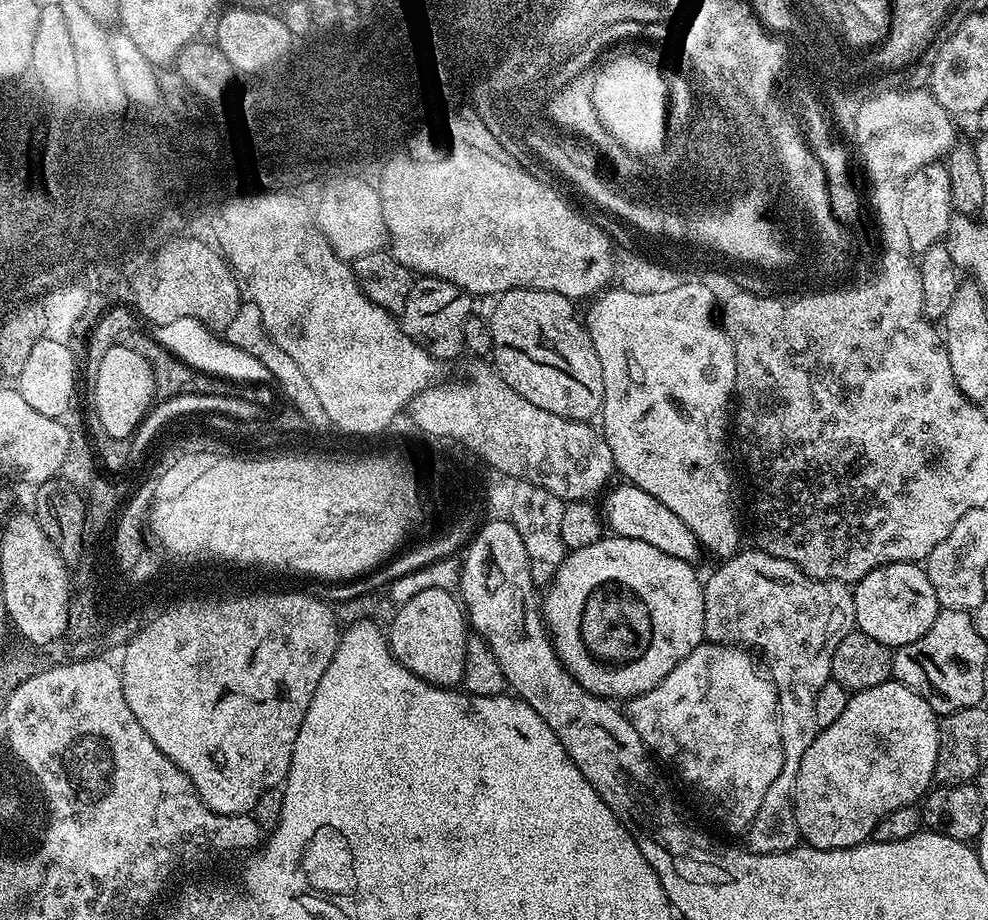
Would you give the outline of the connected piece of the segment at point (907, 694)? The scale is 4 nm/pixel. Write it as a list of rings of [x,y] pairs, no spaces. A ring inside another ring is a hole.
[[[890,679],[882,686],[874,686],[870,690],[851,693],[846,702],[846,711],[832,725],[821,728],[820,733],[814,738],[814,742],[810,742],[810,750],[806,750],[806,754],[802,758],[802,766],[798,766],[796,817],[798,818],[801,841],[809,848],[820,848],[824,852],[835,848],[853,848],[865,843],[871,837],[874,826],[878,826],[878,822],[882,822],[882,818],[886,818],[886,814],[890,814],[890,810],[898,810],[907,804],[915,805],[933,787],[936,780],[939,745],[940,720],[937,712],[905,684],[897,684],[895,679]]]

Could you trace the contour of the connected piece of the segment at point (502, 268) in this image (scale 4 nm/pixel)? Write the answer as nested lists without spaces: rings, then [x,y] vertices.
[[[428,144],[428,156],[420,156],[420,152],[416,152],[416,156],[408,156],[408,160],[396,160],[396,164],[388,164],[388,172],[378,172],[378,182],[380,182],[380,184],[378,183],[378,195],[384,215],[386,236],[390,241],[390,255],[398,262],[402,262],[402,266],[409,268],[413,274],[437,276],[446,282],[454,282],[454,286],[458,286],[473,298],[479,298],[479,296],[496,298],[515,288],[550,290],[567,296],[573,302],[580,302],[583,296],[592,298],[603,293],[613,283],[613,281],[611,282],[612,244],[608,241],[607,234],[598,225],[591,224],[582,213],[575,212],[564,201],[565,197],[560,192],[552,196],[557,189],[553,188],[548,192],[548,189],[553,186],[551,183],[540,188],[540,183],[536,184],[536,181],[540,179],[539,175],[535,175],[533,180],[528,180],[532,172],[524,176],[527,171],[527,167],[521,167],[520,164],[509,162],[507,159],[496,164],[496,160],[488,160],[488,156],[480,156],[480,152],[472,152],[472,148],[456,148],[456,152],[452,152],[452,156],[448,156],[448,152],[436,152],[436,148],[432,148],[432,144]]]

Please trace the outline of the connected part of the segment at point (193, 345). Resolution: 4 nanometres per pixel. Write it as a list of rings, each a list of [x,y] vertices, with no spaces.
[[[182,318],[153,329],[152,337],[164,349],[195,369],[236,383],[269,383],[270,373],[255,356],[240,350],[213,329],[192,318]]]

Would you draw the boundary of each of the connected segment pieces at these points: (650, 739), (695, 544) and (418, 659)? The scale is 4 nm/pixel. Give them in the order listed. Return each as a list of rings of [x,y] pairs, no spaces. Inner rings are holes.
[[[701,642],[693,652],[686,654],[686,658],[682,658],[682,662],[678,662],[678,666],[674,666],[674,670],[670,670],[670,674],[666,674],[666,678],[662,678],[662,682],[658,682],[658,686],[654,686],[654,690],[646,690],[627,701],[626,715],[630,726],[634,726],[634,730],[638,730],[638,738],[642,738],[644,747],[648,749],[649,753],[657,761],[665,760],[680,775],[681,782],[692,791],[693,798],[700,803],[706,819],[713,820],[718,827],[725,828],[728,832],[747,833],[748,827],[754,822],[754,814],[758,814],[758,806],[762,806],[762,798],[765,796],[766,790],[772,785],[774,778],[778,778],[778,770],[782,770],[782,738],[780,737],[776,687],[762,671],[761,665],[754,659],[751,651],[737,648],[735,644]]]
[[[620,482],[617,488],[609,487],[606,495],[608,497],[602,503],[602,515],[609,533],[622,538],[634,538],[638,542],[650,542],[650,546],[662,550],[662,554],[670,554],[670,558],[696,562],[702,556],[698,538],[694,538],[690,526],[686,526],[686,522],[682,522],[682,518],[678,518],[674,510],[662,506],[662,502],[654,498],[654,494],[646,494],[646,490],[642,490],[637,484]]]
[[[430,589],[401,603],[396,610],[396,617],[393,618],[392,625],[386,628],[388,647],[391,648],[396,661],[406,666],[406,670],[410,670],[418,678],[431,684],[437,684],[439,688],[456,688],[464,679],[466,642],[470,635],[470,625],[461,601],[446,590]]]

